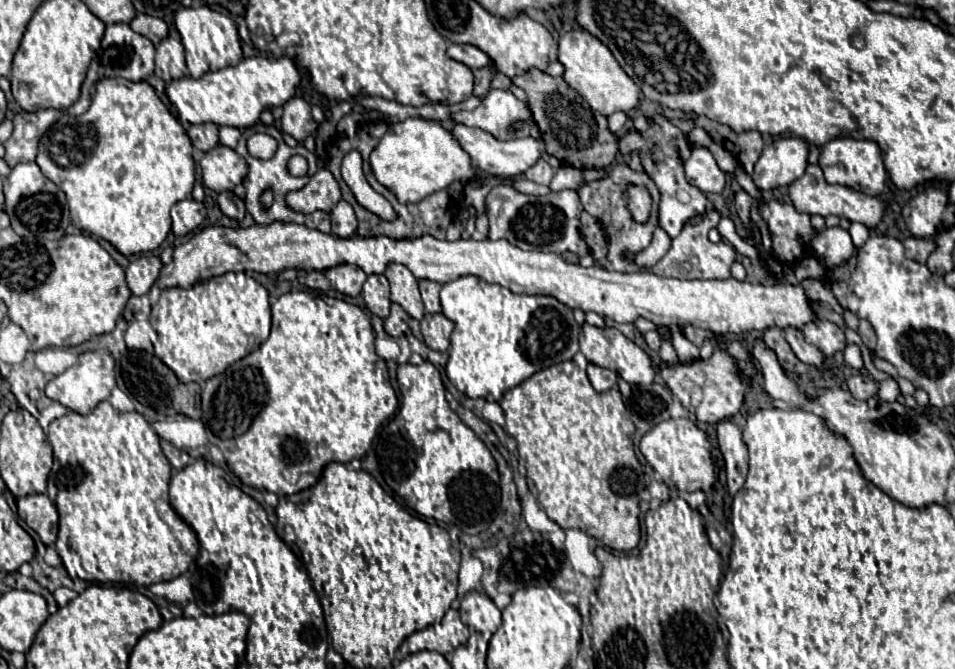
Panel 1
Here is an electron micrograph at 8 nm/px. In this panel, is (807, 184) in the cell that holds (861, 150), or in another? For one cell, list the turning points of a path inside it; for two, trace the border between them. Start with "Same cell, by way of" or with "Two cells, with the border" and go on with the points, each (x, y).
Two cells, with the border (818, 164), (828, 183), (832, 185), (845, 185), (856, 191), (864, 192), (866, 195), (880, 197)

